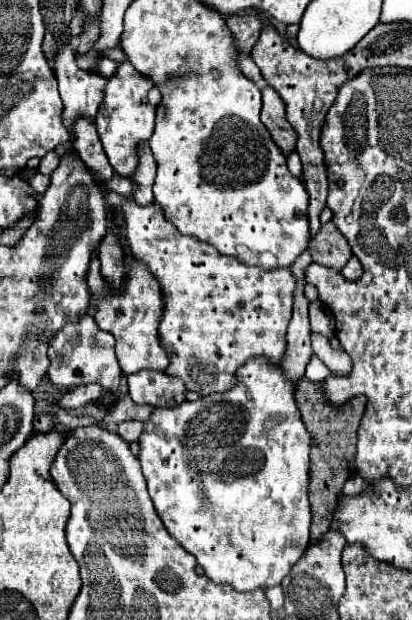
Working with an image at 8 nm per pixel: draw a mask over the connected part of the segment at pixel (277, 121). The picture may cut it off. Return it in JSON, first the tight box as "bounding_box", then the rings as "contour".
{"bounding_box":[261,86,297,156],"contour":[[[267,86],[263,88],[263,108],[261,108],[261,122],[269,130],[273,142],[281,148],[281,152],[287,156],[295,150],[297,134],[293,126],[285,118],[285,104],[281,102],[279,94]]]}

